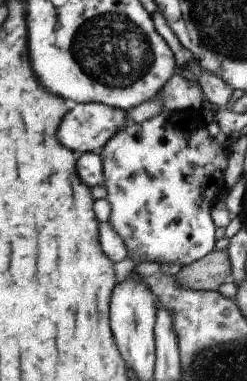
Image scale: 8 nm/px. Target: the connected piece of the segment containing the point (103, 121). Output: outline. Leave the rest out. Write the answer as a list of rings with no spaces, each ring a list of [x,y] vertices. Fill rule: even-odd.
[[[99,103],[73,104],[64,115],[55,135],[63,148],[75,155],[102,149],[121,127],[125,111]]]

